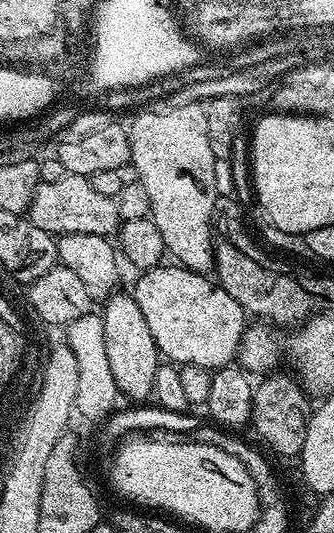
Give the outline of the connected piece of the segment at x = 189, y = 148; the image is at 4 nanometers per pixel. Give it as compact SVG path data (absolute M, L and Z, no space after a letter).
M202 103L184 106L180 109L168 110L161 114L156 110L143 110L132 124L131 162L135 168L134 175L145 186L151 203L150 219L155 221L157 230L161 230L161 238L165 238L165 246L170 255L175 255L180 265L191 272L210 273L215 266L215 246L213 243L213 217L215 211L215 183L213 182L213 162L215 155L209 146L209 122L205 118L205 107Z

